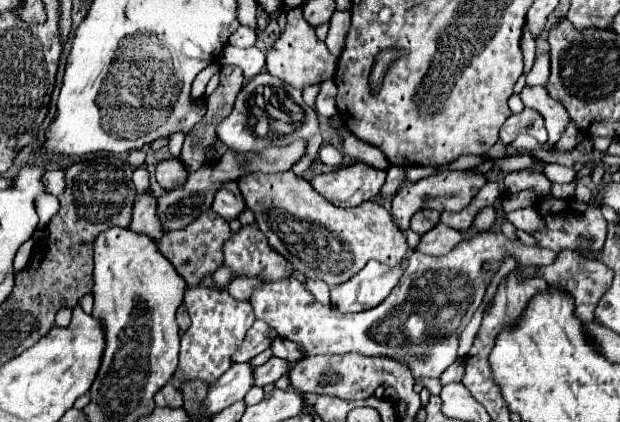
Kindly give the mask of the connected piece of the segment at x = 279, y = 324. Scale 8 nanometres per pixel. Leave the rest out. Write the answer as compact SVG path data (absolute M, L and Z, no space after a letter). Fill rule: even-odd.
M483 231L477 233L473 239L465 239L445 257L431 257L419 251L413 251L407 259L407 271L403 279L397 283L397 287L391 291L391 295L377 307L361 311L361 313L341 313L331 305L321 305L313 299L313 295L305 289L305 285L293 277L281 279L275 283L265 283L255 287L249 303L255 309L255 317L265 321L273 331L277 331L279 337L301 343L305 347L307 355L319 355L319 353L363 353L363 355L387 355L391 359L399 359L401 363L407 363L411 373L415 377L439 377L457 357L457 343L459 335L471 321L475 309L483 301L483 293L489 287L493 273L501 267L505 257L513 257L519 267L545 267L551 265L557 259L557 253L551 249L541 247L527 247L517 239L507 239L503 233ZM483 263L491 265L491 271L483 271Z

